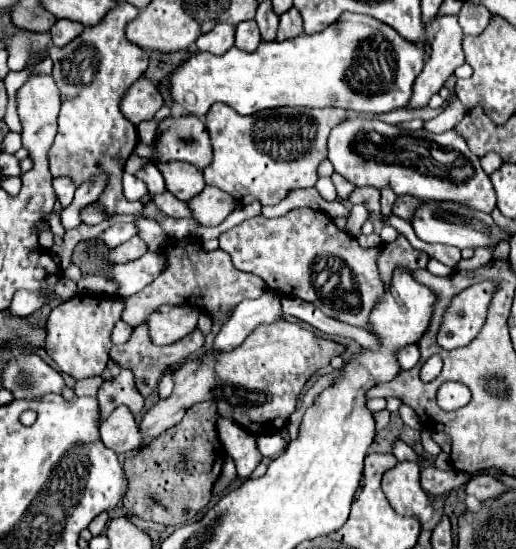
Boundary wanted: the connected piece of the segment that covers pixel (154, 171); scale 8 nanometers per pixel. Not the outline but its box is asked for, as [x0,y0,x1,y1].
[135,164,167,194]

